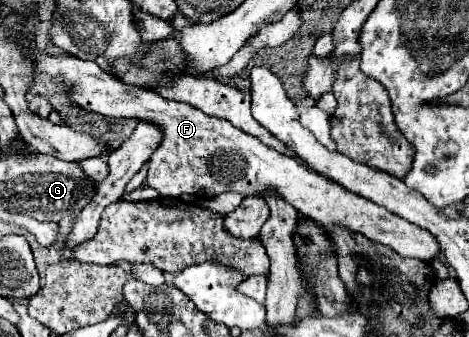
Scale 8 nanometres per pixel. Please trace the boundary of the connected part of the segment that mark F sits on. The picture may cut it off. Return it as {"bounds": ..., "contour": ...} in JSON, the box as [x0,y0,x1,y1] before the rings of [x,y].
{"bounds":[30,45,442,261],"contour":[[[34,45],[30,57],[40,71],[52,77],[64,75],[66,89],[72,91],[76,103],[82,109],[98,111],[110,117],[138,117],[162,127],[164,141],[150,157],[146,177],[146,183],[154,187],[162,197],[178,199],[182,193],[190,193],[196,199],[208,199],[226,191],[236,191],[244,193],[244,197],[250,197],[262,195],[262,189],[274,189],[274,193],[278,193],[284,201],[290,201],[290,205],[294,205],[302,215],[314,219],[324,227],[344,225],[350,231],[362,233],[364,237],[394,249],[402,257],[434,261],[438,255],[442,255],[442,249],[438,249],[438,241],[434,241],[434,235],[426,233],[426,229],[420,229],[418,225],[390,213],[370,199],[350,193],[324,175],[320,177],[318,173],[310,173],[306,167],[302,169],[296,159],[270,149],[260,139],[230,125],[230,121],[226,119],[210,117],[186,103],[168,101],[144,87],[128,85],[116,75],[100,69],[94,61],[82,61],[74,55],[52,57],[46,53],[38,53]]]}

